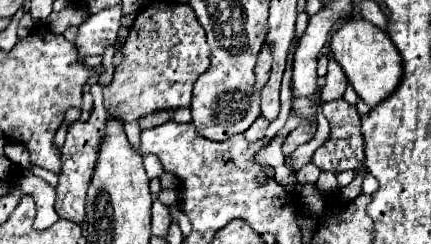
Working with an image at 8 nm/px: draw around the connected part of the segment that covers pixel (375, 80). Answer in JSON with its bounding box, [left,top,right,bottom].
[330,18,402,108]

